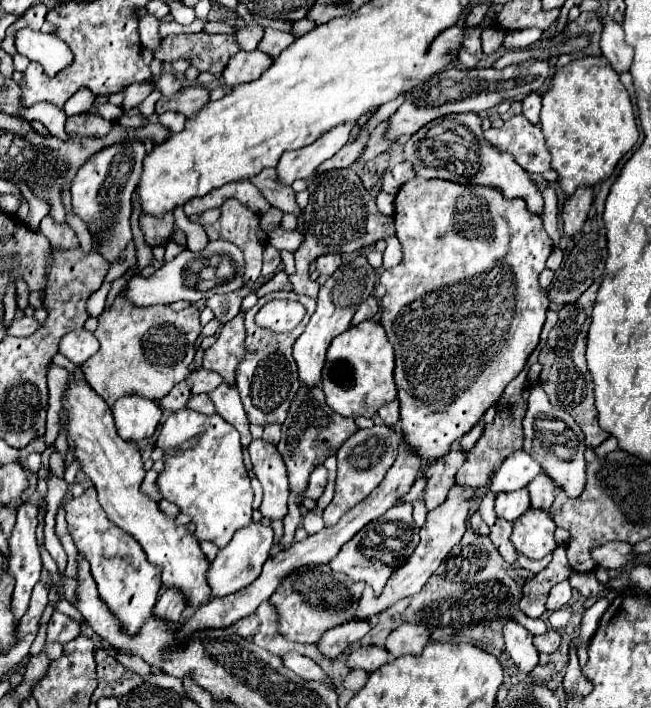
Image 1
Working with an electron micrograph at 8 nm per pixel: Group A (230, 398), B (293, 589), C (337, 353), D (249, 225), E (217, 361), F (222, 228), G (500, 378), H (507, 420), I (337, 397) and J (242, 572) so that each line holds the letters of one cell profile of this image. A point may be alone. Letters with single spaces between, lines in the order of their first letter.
A
B
C I
D F
E
G
H
J

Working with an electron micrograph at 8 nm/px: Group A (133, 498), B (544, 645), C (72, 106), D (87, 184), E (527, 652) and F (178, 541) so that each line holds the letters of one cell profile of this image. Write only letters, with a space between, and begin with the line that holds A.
A F
B
C
D
E

